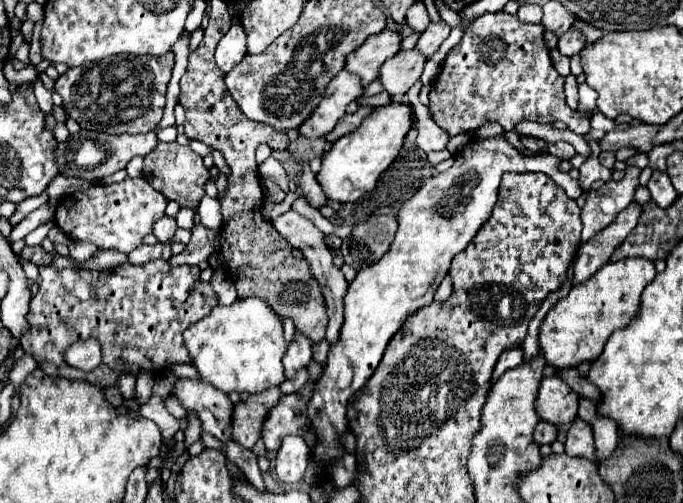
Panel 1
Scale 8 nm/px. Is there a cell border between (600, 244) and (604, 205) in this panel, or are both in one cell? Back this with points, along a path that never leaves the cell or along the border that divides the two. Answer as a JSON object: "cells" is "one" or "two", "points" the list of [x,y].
{"cells":"two","points":[[580,244],[587,244],[599,231],[606,229],[607,225],[610,225],[620,212],[623,212],[623,209],[626,209],[634,202]]}

